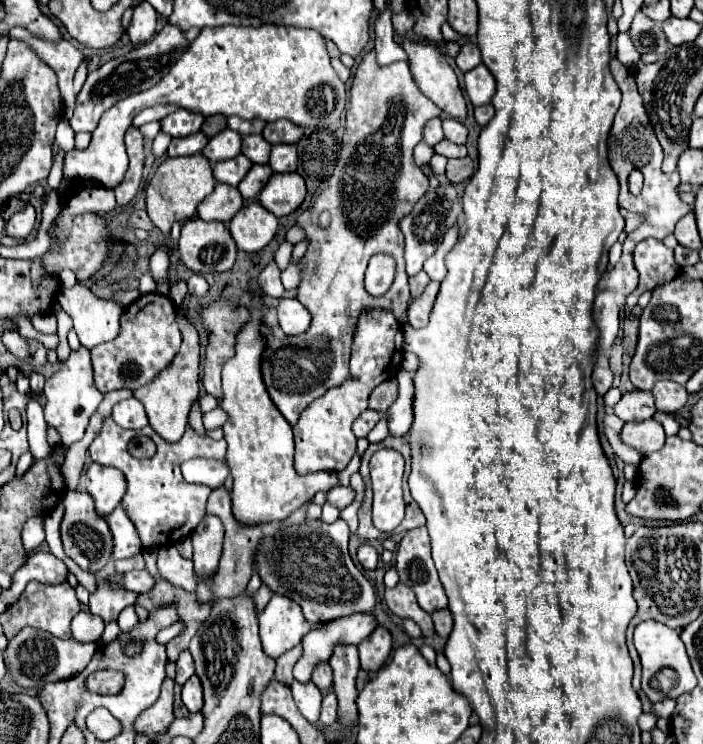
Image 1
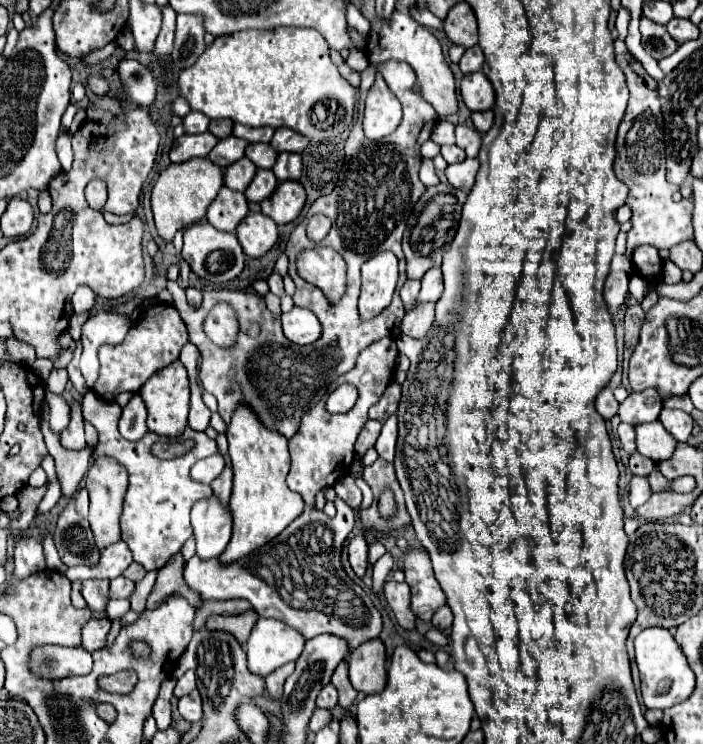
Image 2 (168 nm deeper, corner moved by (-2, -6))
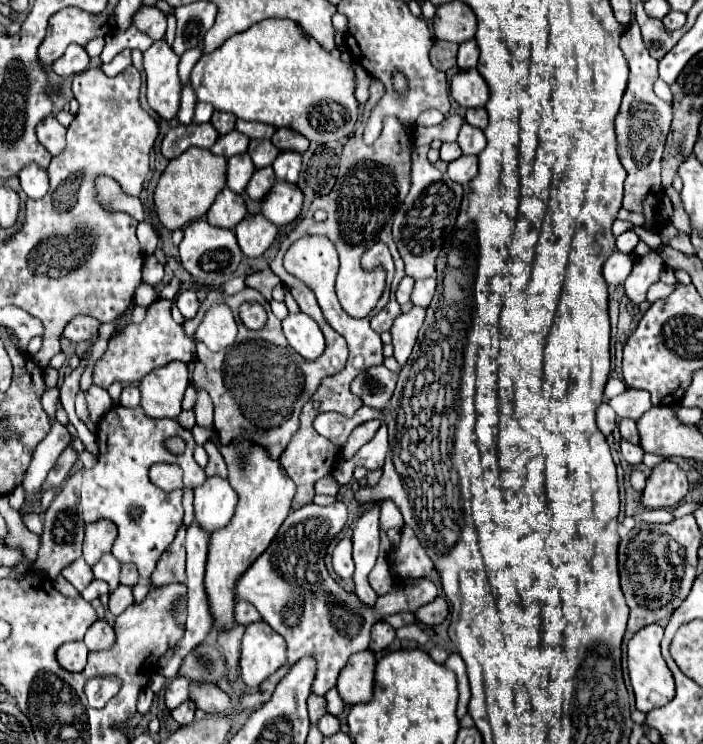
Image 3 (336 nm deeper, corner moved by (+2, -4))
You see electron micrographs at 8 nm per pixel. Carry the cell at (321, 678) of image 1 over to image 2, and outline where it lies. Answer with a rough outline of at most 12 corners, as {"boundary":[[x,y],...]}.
{"boundary":[[326,684],[316,700],[318,708],[334,708],[338,692]]}

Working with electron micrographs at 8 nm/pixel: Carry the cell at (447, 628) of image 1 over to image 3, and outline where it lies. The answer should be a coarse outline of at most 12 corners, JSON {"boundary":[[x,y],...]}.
{"boundary":[[436,600],[414,612],[418,622],[438,626],[448,616],[448,602]]}

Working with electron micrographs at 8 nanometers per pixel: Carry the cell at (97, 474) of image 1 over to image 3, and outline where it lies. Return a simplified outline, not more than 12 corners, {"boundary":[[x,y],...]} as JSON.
{"boundary":[[108,520],[86,526],[84,560],[94,566],[112,550],[116,528]]}

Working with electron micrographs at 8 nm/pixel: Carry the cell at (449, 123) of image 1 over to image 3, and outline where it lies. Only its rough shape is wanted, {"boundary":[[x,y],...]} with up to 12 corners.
{"boundary":[[464,124],[458,144],[464,154],[480,154],[486,138],[480,128]]}

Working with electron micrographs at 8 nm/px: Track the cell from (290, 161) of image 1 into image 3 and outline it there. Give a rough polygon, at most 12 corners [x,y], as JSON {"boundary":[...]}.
{"boundary":[[280,152],[274,160],[278,180],[296,184],[302,156]]}

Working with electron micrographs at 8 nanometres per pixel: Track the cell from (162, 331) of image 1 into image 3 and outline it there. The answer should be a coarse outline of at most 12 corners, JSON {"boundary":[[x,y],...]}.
{"boundary":[[154,300],[144,322],[110,338],[92,382],[138,384],[154,368],[188,364],[196,342]]}

